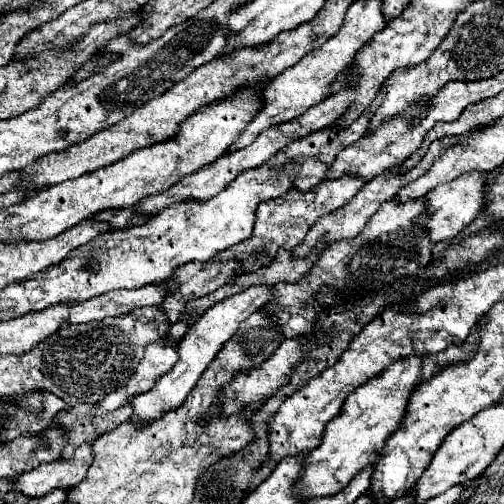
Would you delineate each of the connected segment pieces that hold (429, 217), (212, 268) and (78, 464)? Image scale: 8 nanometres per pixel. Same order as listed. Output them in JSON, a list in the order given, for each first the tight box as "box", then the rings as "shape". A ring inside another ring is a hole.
[{"box":[420,171,488,243],"shape":[[[472,171],[472,173],[458,177],[452,183],[436,185],[436,189],[432,189],[424,195],[426,211],[424,211],[424,217],[420,217],[420,225],[424,225],[424,229],[428,231],[428,239],[432,243],[458,237],[464,231],[464,227],[476,219],[476,215],[484,207],[482,189],[484,189],[484,181],[486,181],[484,177],[486,175],[488,173],[484,173],[484,171]]]},{"box":[162,261,238,323],"shape":[[[194,261],[188,265],[180,265],[180,269],[176,269],[176,273],[170,277],[170,281],[180,281],[180,289],[176,289],[176,293],[172,293],[172,297],[168,297],[168,301],[164,301],[162,305],[168,321],[172,323],[180,319],[180,313],[184,313],[184,303],[204,297],[224,283],[232,281],[238,267],[238,261]]]},{"box":[14,443,90,497],"shape":[[[84,443],[76,449],[72,459],[44,463],[32,469],[30,473],[20,475],[14,481],[14,491],[26,497],[44,497],[54,489],[72,489],[86,477],[90,463],[90,443]]]}]

